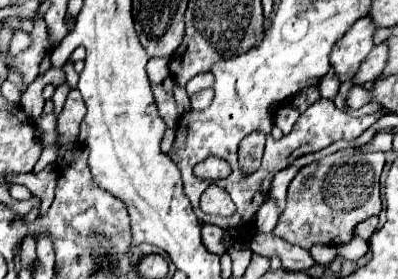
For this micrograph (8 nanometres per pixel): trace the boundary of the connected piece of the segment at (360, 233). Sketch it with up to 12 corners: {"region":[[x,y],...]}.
{"region":[[377,217],[357,225],[355,237],[369,241],[369,237],[377,231]]}

